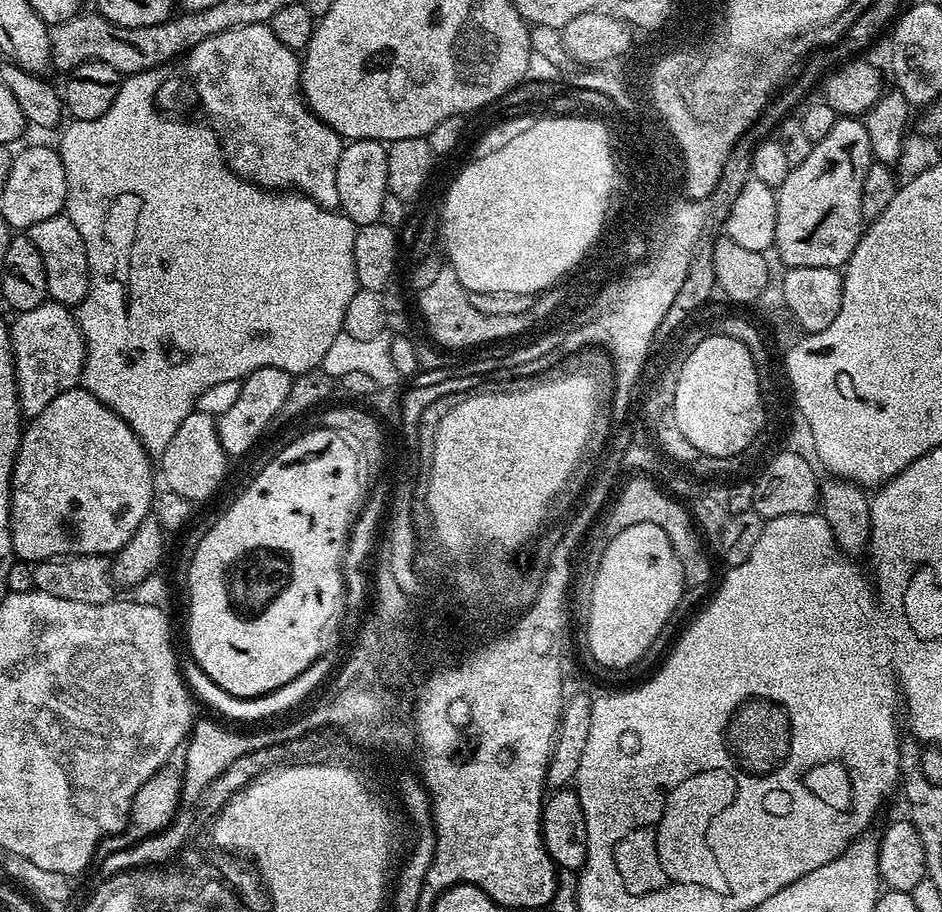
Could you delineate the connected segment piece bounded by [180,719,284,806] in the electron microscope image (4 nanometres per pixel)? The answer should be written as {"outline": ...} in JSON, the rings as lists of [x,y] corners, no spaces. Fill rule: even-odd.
{"outline":[[[197,719],[193,723],[192,730],[188,733],[186,743],[182,748],[184,770],[182,769],[180,777],[180,804],[184,806],[199,805],[203,791],[214,778],[218,778],[232,762],[237,761],[241,756],[280,743],[280,734],[283,729],[280,726],[272,726],[265,732],[256,732],[253,736],[243,736],[242,733],[231,732],[230,729],[223,728],[222,725],[215,724],[212,720]]]}

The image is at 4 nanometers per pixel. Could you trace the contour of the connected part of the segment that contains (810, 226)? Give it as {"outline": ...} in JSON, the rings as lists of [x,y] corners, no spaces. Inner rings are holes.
{"outline":[[[837,118],[830,134],[812,146],[806,162],[790,169],[786,182],[776,192],[776,243],[780,264],[788,268],[802,266],[826,266],[843,269],[854,254],[866,227],[862,214],[862,182],[866,170],[874,163],[870,150],[870,134],[860,118]]]}

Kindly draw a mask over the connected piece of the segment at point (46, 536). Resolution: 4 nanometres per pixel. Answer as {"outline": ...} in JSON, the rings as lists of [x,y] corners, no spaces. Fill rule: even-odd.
{"outline":[[[77,386],[58,394],[54,402],[42,410],[42,414],[31,417],[21,431],[20,444],[16,449],[16,461],[12,467],[12,487],[8,497],[8,529],[12,539],[12,551],[15,559],[39,562],[55,556],[108,556],[115,554],[135,534],[141,522],[153,511],[154,491],[152,492],[152,472],[148,469],[149,457],[140,445],[140,439],[130,430],[130,426],[121,416],[117,416],[108,405],[103,404],[94,394],[82,386]]]}

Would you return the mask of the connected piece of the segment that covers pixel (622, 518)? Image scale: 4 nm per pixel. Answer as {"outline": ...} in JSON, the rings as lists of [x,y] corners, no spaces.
{"outline":[[[655,479],[649,483],[645,483],[642,480],[636,481],[635,484],[631,484],[628,488],[628,492],[624,493],[620,504],[617,505],[616,512],[613,513],[612,517],[609,517],[606,529],[594,534],[592,539],[593,543],[588,549],[588,556],[584,556],[583,565],[579,567],[579,579],[574,584],[574,595],[571,597],[570,604],[570,616],[573,621],[583,620],[585,624],[588,623],[584,619],[584,600],[590,600],[588,598],[588,584],[594,584],[594,576],[598,570],[596,565],[596,556],[602,556],[606,550],[606,546],[611,542],[618,534],[622,534],[622,530],[626,530],[626,526],[638,526],[638,522],[650,522],[654,526],[662,526],[662,530],[666,530],[666,538],[670,538],[670,546],[674,546],[674,554],[678,554],[678,562],[682,562],[682,570],[684,571],[684,583],[685,585],[691,586],[692,584],[696,588],[700,588],[708,579],[712,576],[712,560],[708,557],[708,552],[704,549],[705,541],[702,539],[701,533],[698,531],[698,525],[689,509],[684,508],[679,499],[675,495],[669,494]]]}

